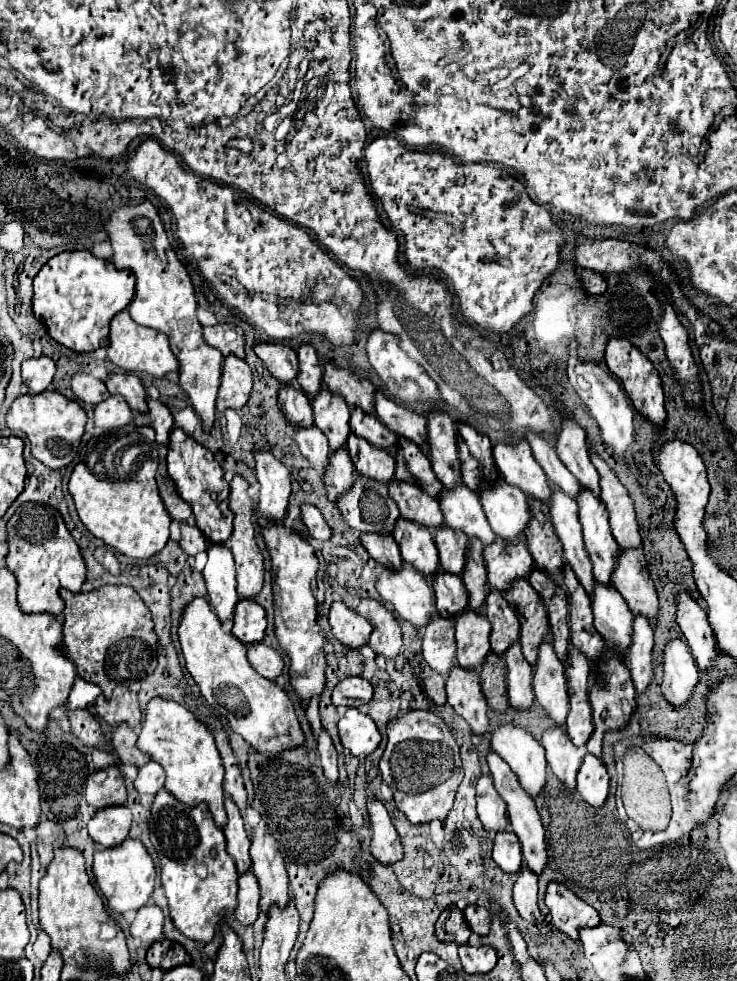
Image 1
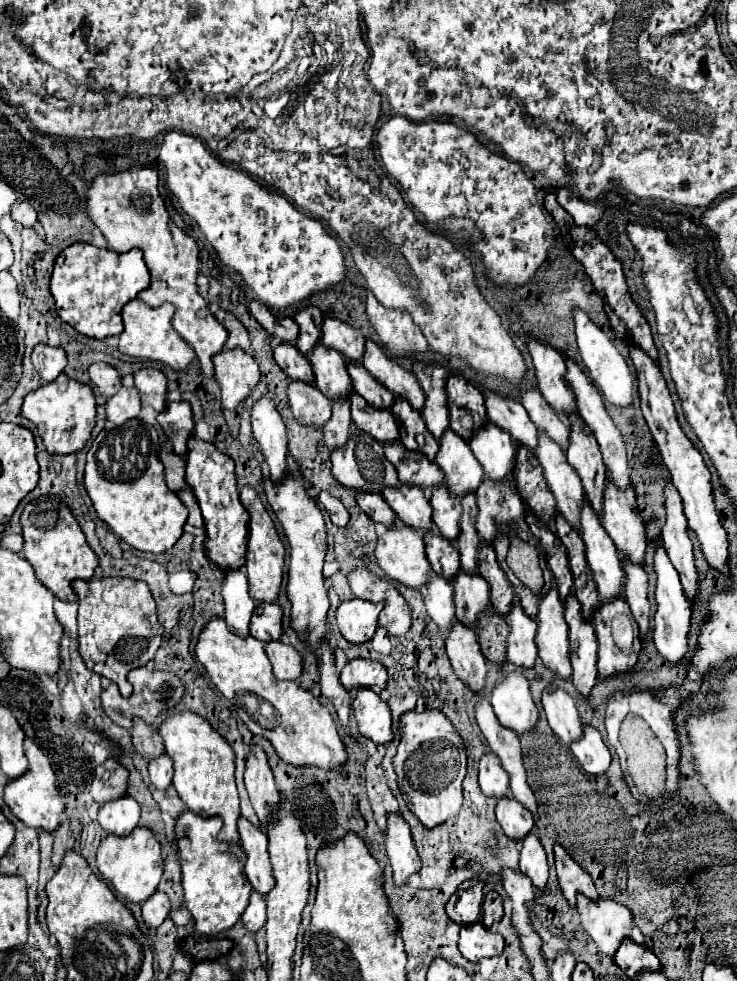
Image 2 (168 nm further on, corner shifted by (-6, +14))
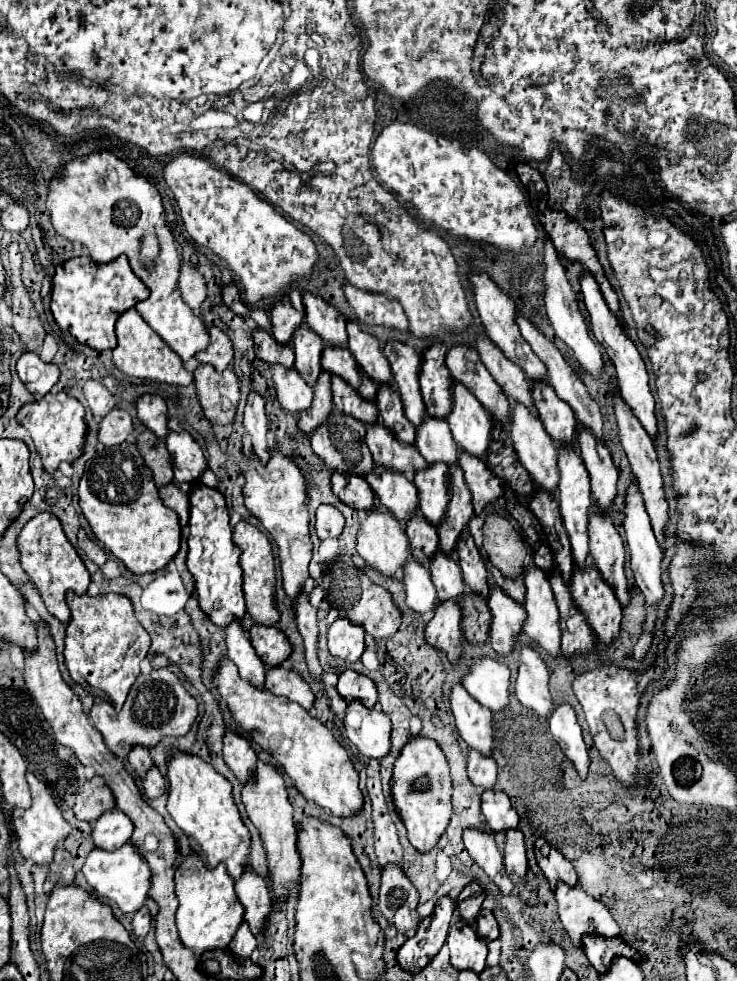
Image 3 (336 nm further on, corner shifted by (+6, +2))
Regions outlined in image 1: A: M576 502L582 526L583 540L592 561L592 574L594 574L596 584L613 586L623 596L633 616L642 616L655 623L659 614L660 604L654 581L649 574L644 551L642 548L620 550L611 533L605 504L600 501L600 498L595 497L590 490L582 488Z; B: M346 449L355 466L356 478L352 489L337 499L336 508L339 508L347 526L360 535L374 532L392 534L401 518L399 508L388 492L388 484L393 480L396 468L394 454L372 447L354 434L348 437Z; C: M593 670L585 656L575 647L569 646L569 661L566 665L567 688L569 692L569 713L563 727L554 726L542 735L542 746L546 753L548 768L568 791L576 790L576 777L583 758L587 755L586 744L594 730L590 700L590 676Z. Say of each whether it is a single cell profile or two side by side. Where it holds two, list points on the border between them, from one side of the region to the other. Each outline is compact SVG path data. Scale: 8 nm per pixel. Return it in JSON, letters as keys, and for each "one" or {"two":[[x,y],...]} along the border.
{"A":{"two":[[620,550],[613,573],[610,576],[612,585]]},"B":{"two":[[356,476],[364,475],[367,478],[373,478],[378,482],[387,484]]},"C":{"two":[[564,725],[568,737],[576,745],[585,746]]}}

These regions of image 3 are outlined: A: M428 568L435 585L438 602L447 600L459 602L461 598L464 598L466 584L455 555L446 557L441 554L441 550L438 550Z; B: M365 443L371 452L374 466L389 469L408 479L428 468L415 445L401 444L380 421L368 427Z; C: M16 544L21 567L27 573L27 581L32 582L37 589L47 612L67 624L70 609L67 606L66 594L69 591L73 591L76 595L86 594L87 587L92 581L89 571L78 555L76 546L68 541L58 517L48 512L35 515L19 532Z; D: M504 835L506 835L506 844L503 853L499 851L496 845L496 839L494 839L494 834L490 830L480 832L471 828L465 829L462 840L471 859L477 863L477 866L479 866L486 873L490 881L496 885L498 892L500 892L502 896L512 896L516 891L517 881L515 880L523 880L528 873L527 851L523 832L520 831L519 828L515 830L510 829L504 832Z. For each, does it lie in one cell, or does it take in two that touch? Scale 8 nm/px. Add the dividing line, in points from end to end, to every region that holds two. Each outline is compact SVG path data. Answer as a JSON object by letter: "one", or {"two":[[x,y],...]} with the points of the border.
{"A":"one","B":"one","C":"one","D":{"two":[[503,853],[504,869],[515,879]]}}

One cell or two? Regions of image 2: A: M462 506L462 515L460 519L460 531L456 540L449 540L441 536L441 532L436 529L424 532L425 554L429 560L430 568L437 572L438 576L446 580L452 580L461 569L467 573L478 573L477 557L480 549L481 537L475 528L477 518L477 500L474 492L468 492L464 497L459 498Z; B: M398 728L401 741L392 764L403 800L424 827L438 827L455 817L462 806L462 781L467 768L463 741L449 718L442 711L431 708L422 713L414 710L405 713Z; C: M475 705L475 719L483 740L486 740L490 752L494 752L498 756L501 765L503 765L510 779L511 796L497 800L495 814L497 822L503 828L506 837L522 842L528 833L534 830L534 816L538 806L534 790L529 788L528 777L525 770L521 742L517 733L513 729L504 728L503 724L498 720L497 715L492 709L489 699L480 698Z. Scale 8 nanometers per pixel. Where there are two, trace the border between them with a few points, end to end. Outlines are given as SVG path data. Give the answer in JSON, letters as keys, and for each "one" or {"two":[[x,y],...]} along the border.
{"A":{"two":[[454,540],[453,543],[458,551],[461,568]]},"B":"one","C":{"two":[[510,796],[516,798],[534,815]]}}

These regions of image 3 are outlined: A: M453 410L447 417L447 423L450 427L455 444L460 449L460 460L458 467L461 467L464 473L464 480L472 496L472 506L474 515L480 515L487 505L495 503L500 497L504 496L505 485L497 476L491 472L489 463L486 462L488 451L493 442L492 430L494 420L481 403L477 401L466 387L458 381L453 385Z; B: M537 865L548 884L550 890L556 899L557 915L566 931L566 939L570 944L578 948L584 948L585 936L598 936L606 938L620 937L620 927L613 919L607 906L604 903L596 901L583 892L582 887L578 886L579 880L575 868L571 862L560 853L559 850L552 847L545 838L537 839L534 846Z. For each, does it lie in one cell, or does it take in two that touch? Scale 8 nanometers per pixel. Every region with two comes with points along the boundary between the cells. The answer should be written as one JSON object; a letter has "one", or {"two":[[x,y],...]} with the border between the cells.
{"A":{"two":[[460,452],[464,451],[485,460]]},"B":{"two":[[577,886],[560,882],[553,892]]}}

